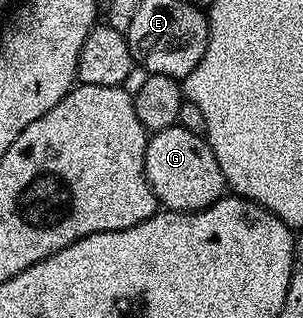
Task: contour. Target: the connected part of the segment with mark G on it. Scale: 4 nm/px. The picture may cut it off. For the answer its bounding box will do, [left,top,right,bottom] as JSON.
[145,125,226,210]

